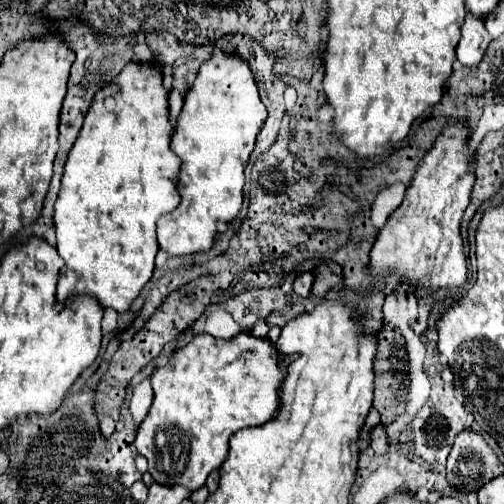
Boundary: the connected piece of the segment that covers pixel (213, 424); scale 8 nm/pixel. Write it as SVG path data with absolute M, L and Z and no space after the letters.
M240 333L236 339L224 341L212 335L196 335L186 347L178 349L166 373L160 373L160 367L152 375L154 403L138 427L136 449L148 459L148 473L152 479L166 487L182 485L188 491L200 489L206 483L206 477L218 469L228 455L228 439L232 433L250 427L264 425L272 421L280 407L280 389L286 371L278 365L280 355L274 351L268 339L256 339L250 333Z

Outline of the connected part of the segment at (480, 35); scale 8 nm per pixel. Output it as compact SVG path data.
M466 15L466 21L462 25L462 37L456 47L456 61L464 67L474 67L482 61L484 51L488 49L492 37L484 29L484 21L474 19L472 15Z

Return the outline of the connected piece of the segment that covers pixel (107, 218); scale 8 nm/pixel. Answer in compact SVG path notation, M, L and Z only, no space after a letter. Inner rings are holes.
M130 63L124 67L124 71L114 79L116 85L116 93L112 91L112 87L104 87L98 91L92 109L86 113L82 131L72 147L72 155L68 155L66 165L64 165L64 175L62 175L62 187L58 191L58 199L54 205L54 229L56 229L56 249L58 255L64 259L64 267L60 269L60 281L58 281L58 295L56 301L64 303L66 299L74 297L74 295L90 295L94 299L98 299L98 303L108 309L112 307L118 313L126 313L132 303L136 301L136 297L140 295L140 291L144 289L144 285L150 281L152 271L154 271L154 257L158 253L158 241L156 241L156 225L158 219L164 213L170 213L178 207L180 203L180 193L178 193L178 171L180 171L180 159L170 151L170 135L172 135L172 127L168 121L168 91L162 85L162 75L158 71L154 71L152 65L136 65Z

